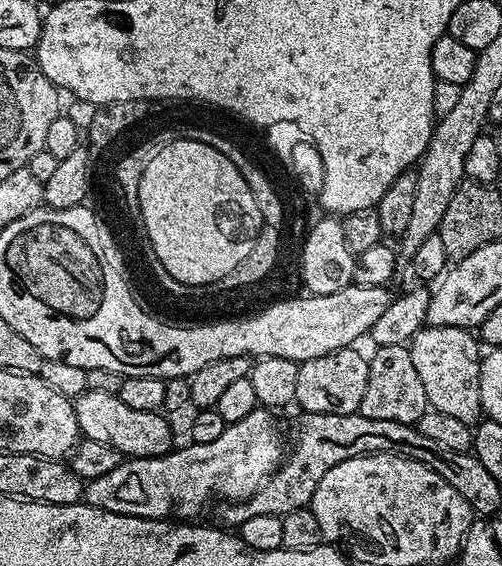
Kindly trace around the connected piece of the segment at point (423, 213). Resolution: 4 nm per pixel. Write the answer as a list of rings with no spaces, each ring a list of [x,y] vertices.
[[[460,108],[453,112],[438,115],[427,151],[417,163],[417,192],[413,196],[413,210],[409,215],[409,224],[401,235],[397,254],[400,259],[410,260],[413,252],[421,248],[421,243],[438,231],[441,216],[445,216],[445,208],[449,208],[449,200],[453,200],[453,192],[461,185],[465,178],[465,156],[473,146],[473,140],[481,137],[479,130],[485,122],[482,109],[466,110]]]

